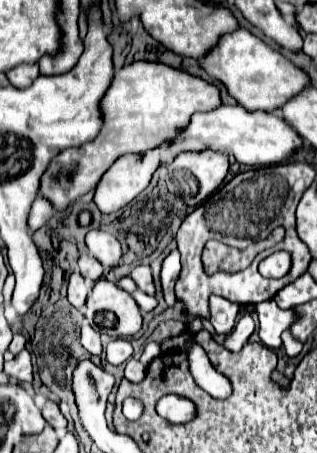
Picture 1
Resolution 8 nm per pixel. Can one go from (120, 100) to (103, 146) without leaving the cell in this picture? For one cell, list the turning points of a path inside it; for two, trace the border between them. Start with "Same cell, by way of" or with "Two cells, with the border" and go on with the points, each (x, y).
Same cell, by way of (118, 124)

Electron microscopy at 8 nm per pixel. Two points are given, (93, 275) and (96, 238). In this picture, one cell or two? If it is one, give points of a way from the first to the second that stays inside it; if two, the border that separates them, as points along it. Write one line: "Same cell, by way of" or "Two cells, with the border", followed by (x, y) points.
Two cells, with the border (86, 251), (89, 252), (90, 255), (93, 255), (98, 261), (100, 261), (100, 263), (103, 266), (107, 268)

